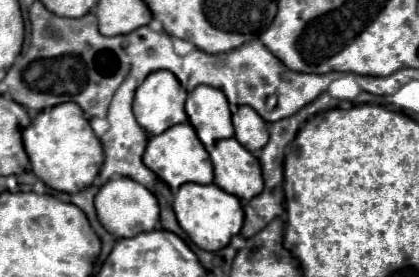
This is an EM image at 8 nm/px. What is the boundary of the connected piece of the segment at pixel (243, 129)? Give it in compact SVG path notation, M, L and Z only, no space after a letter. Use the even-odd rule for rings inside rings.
M247 105L239 107L239 111L233 115L233 125L235 125L235 139L247 151L259 151L269 141L267 123Z

